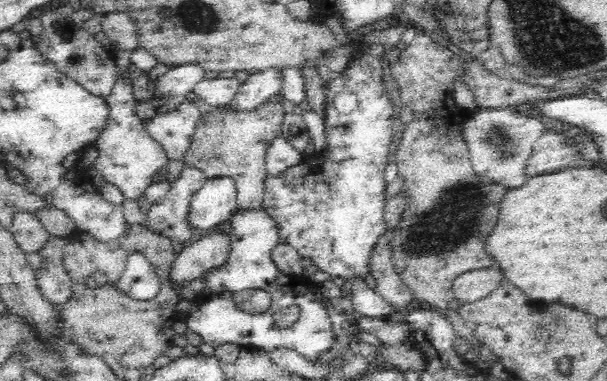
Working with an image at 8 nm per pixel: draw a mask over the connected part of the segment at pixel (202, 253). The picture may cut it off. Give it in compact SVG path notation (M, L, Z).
M214 233L178 247L178 255L172 263L169 279L182 283L200 278L203 273L226 263L232 249L232 238L226 233Z

